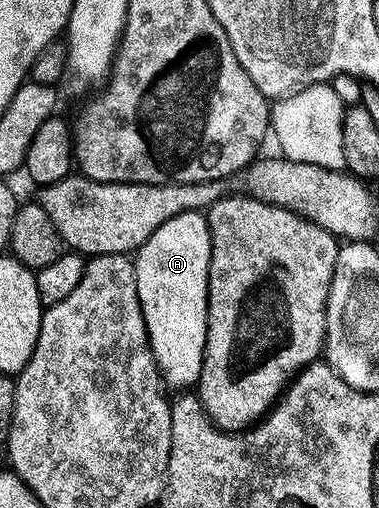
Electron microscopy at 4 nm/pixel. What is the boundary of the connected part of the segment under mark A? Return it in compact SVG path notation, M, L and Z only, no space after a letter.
M187 210L167 219L134 254L138 300L148 329L148 343L156 366L160 369L163 385L168 388L192 388L200 381L208 327L208 269L211 247L212 237L207 217L199 210Z

